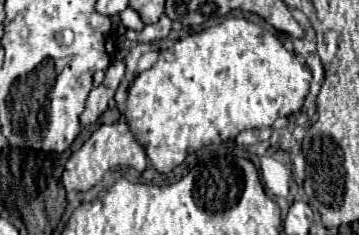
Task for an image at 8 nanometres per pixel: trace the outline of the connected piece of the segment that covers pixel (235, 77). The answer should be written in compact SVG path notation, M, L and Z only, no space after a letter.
M230 17L220 25L194 33L176 41L174 47L164 49L156 65L142 71L130 87L126 121L136 139L144 145L154 169L168 173L192 151L234 139L244 129L272 127L278 117L298 113L308 95L310 81L310 69L302 65L292 51L286 51L274 33L244 17Z

